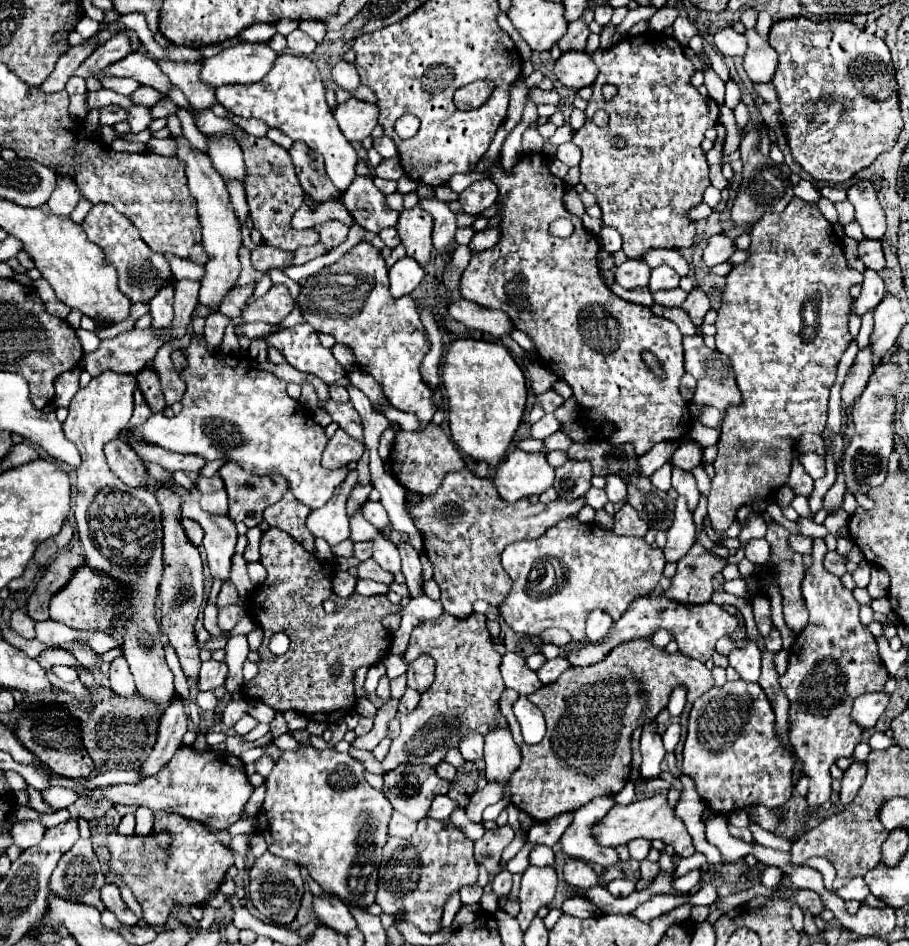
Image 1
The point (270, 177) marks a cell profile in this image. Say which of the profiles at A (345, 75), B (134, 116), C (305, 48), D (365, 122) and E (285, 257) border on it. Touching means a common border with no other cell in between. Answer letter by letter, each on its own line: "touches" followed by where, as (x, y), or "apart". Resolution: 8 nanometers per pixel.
A: apart
B: apart
C: apart
D: apart
E: touches (276, 247)

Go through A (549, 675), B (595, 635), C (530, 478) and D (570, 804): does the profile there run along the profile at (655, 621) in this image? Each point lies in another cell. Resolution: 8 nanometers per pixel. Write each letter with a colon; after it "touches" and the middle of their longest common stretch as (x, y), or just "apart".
A: touches (567, 660)
B: touches (604, 639)
C: apart
D: touches (610, 651)

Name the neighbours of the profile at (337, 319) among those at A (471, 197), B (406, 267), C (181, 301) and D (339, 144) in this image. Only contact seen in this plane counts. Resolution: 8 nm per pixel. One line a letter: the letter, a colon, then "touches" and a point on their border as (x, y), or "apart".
A: apart
B: touches (389, 287)
C: apart
D: apart

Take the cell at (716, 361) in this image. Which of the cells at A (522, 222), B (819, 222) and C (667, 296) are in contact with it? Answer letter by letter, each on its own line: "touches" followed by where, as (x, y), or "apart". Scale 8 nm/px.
A: touches (683, 354)
B: touches (735, 379)
C: apart

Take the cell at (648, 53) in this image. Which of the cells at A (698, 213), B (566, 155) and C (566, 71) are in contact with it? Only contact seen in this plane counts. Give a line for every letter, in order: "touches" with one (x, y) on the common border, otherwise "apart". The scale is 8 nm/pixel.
A: touches (688, 213)
B: touches (580, 151)
C: touches (596, 66)

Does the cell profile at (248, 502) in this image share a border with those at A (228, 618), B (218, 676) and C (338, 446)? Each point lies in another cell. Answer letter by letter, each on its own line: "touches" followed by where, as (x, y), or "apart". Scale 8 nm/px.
A: apart
B: apart
C: apart

